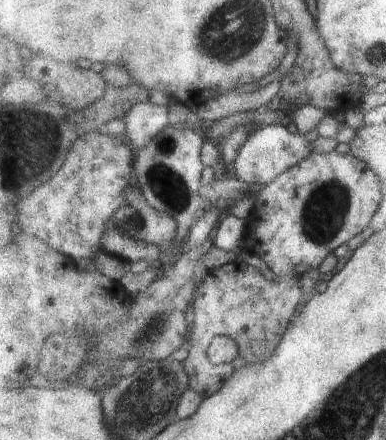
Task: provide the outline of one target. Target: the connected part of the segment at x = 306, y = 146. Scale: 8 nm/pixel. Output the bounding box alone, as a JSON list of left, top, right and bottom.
[235,124,313,185]

